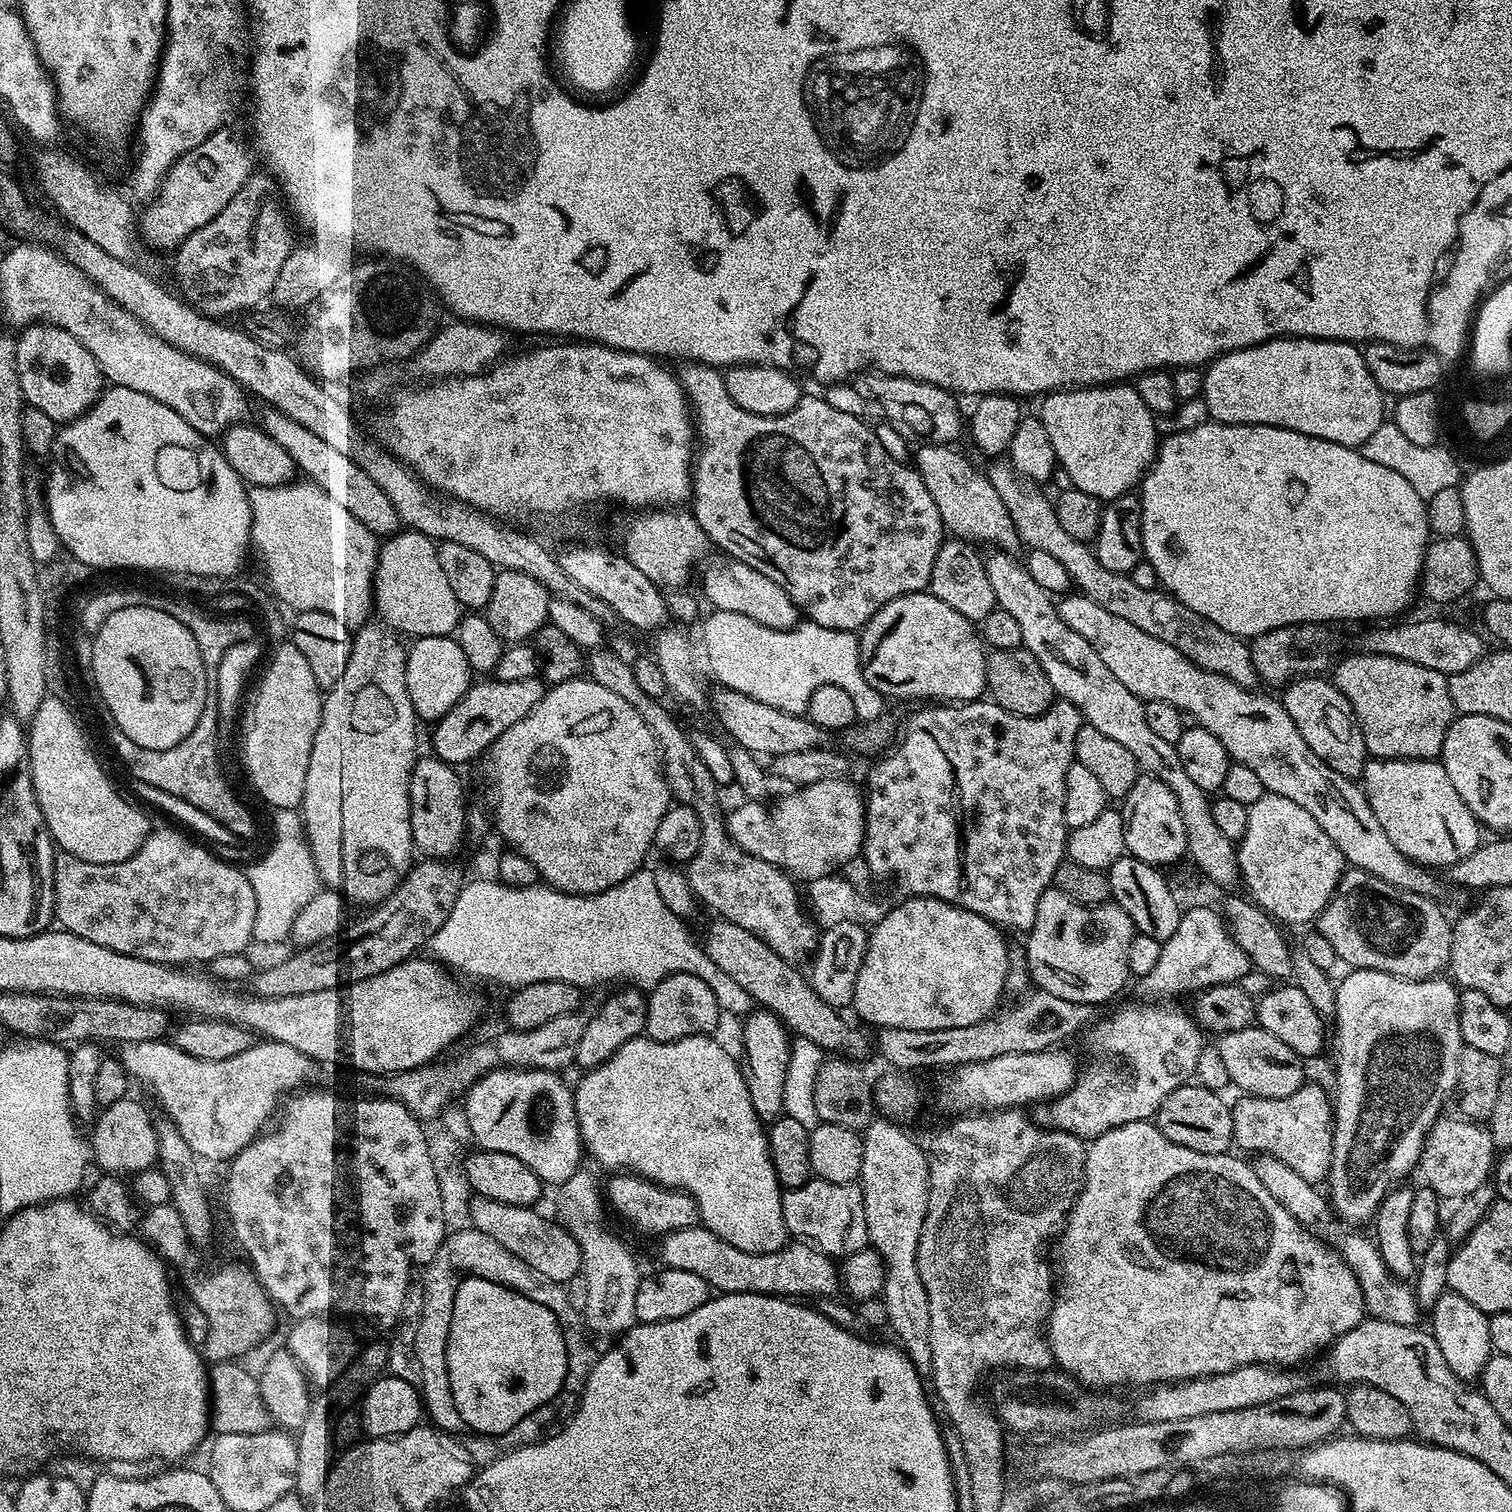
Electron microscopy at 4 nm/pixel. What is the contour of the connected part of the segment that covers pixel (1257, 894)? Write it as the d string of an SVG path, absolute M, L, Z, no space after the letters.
M1265 792L1258 802L1248 805L1246 834L1238 842L1236 861L1240 867L1240 880L1248 887L1247 895L1273 920L1284 926L1308 924L1311 920L1313 923L1320 911L1332 901L1334 890L1346 871L1342 850L1330 842L1326 830L1322 830L1322 826L1318 826L1318 822L1314 822L1314 818L1310 818L1298 802L1290 802L1290 798L1282 798L1282 794L1273 792Z

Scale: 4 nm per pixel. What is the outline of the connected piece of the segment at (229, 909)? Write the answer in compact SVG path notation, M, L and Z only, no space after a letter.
M160 828L157 830L149 831L146 842L142 842L142 846L138 849L135 854L130 858L126 858L126 862L114 862L113 864L99 864L98 862L82 862L82 858L74 858L74 854L69 852L60 852L59 855L55 857L54 863L52 865L52 889L54 890L54 898L56 899L56 906L54 909L55 919L60 920L59 927L65 932L72 932L75 936L81 936L86 938L90 942L98 942L98 946L106 946L110 950L114 950L118 954L130 954L134 958L142 958L146 962L158 962L159 964L170 964L173 966L204 966L207 965L208 961L214 958L222 958L222 954L238 954L239 952L244 952L247 949L247 944L250 945L254 940L254 918L256 917L256 899L254 898L254 886L252 885L252 877L247 871L244 872L240 868L235 868L232 864L227 864L224 860L219 860L214 853L211 852L213 849L211 847L205 846L203 843L197 842L195 844L193 837L191 835L185 834L183 836L180 832L175 832L172 828Z

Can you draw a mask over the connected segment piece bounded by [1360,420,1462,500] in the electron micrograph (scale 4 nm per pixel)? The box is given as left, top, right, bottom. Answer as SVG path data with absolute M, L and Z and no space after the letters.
M1386 420L1382 426L1374 430L1373 434L1370 434L1370 438L1361 445L1360 451L1370 462L1397 471L1410 486L1414 487L1414 490L1418 491L1420 497L1427 500L1441 490L1457 487L1462 478L1462 468L1457 455L1453 455L1442 445L1437 442L1430 446L1417 446L1406 438L1406 434L1403 434L1395 423Z

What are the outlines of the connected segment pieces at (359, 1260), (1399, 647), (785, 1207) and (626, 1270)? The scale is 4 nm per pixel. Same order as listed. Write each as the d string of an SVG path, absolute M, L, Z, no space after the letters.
M308 1086L286 1096L279 1105L278 1115L274 1120L276 1129L257 1136L250 1142L250 1146L243 1148L227 1165L228 1189L224 1192L224 1200L228 1203L228 1220L232 1223L232 1232L236 1235L241 1250L248 1255L247 1263L256 1273L258 1282L266 1290L272 1303L283 1315L285 1312L292 1316L293 1321L329 1314L339 1314L341 1317L361 1316L362 1319L388 1330L399 1318L408 1284L414 1279L412 1268L419 1269L428 1264L446 1235L444 1192L440 1189L440 1176L436 1173L436 1164L432 1161L431 1150L428 1149L425 1125L405 1104L383 1095L351 1100L350 1097L339 1096L328 1088L312 1087L316 1086Z
M1412 620L1409 624L1396 623L1400 622L1369 627L1372 629L1360 636L1359 651L1369 652L1375 656L1402 658L1406 662L1414 662L1418 666L1438 670L1447 677L1458 674L1462 670L1470 670L1474 662L1478 662L1486 655L1485 637L1479 631L1476 633L1474 629L1463 628L1462 625L1454 624L1450 620Z
M813 1178L802 1186L787 1189L782 1195L782 1218L793 1237L803 1238L827 1256L843 1258L869 1247L859 1183L835 1184Z
M587 1170L574 1173L559 1189L560 1216L568 1233L576 1239L582 1250L584 1266L582 1275L588 1284L586 1307L592 1313L586 1316L589 1333L600 1336L619 1337L637 1323L634 1314L634 1297L638 1295L638 1286L642 1269L636 1265L632 1252L612 1233L604 1229L604 1218L600 1210L602 1188Z

